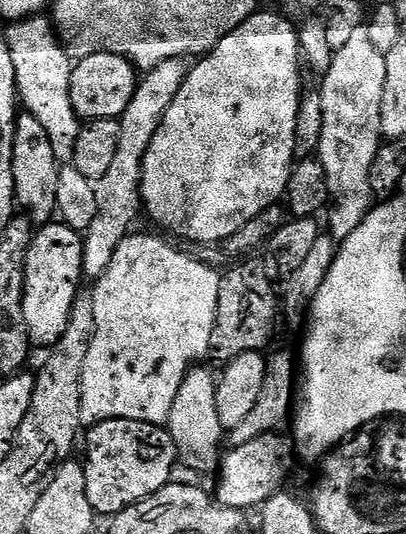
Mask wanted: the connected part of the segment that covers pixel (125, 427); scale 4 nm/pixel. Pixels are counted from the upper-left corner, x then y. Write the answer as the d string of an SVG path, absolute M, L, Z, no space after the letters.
M110 419L94 424L86 432L87 492L96 516L114 517L121 509L153 497L165 484L172 482L175 465L180 462L177 446L166 426L145 421Z

